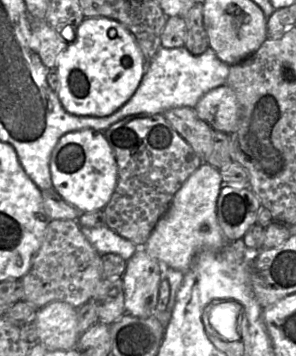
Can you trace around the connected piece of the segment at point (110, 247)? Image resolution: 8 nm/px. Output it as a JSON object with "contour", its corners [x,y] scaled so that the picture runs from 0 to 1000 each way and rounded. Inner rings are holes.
{"contour":[[[351,635],[351,638],[338,638],[338,640],[274,638],[274,646],[277,646],[284,663],[294,669],[294,674],[307,683],[307,688],[341,716],[355,716],[355,713],[365,713],[365,711],[385,711],[385,713],[395,713],[395,716],[409,719],[422,730],[436,730],[453,716],[453,711],[470,699],[470,694],[483,694],[483,691],[463,691],[446,677],[405,663],[389,649],[372,643],[365,635]]]}

